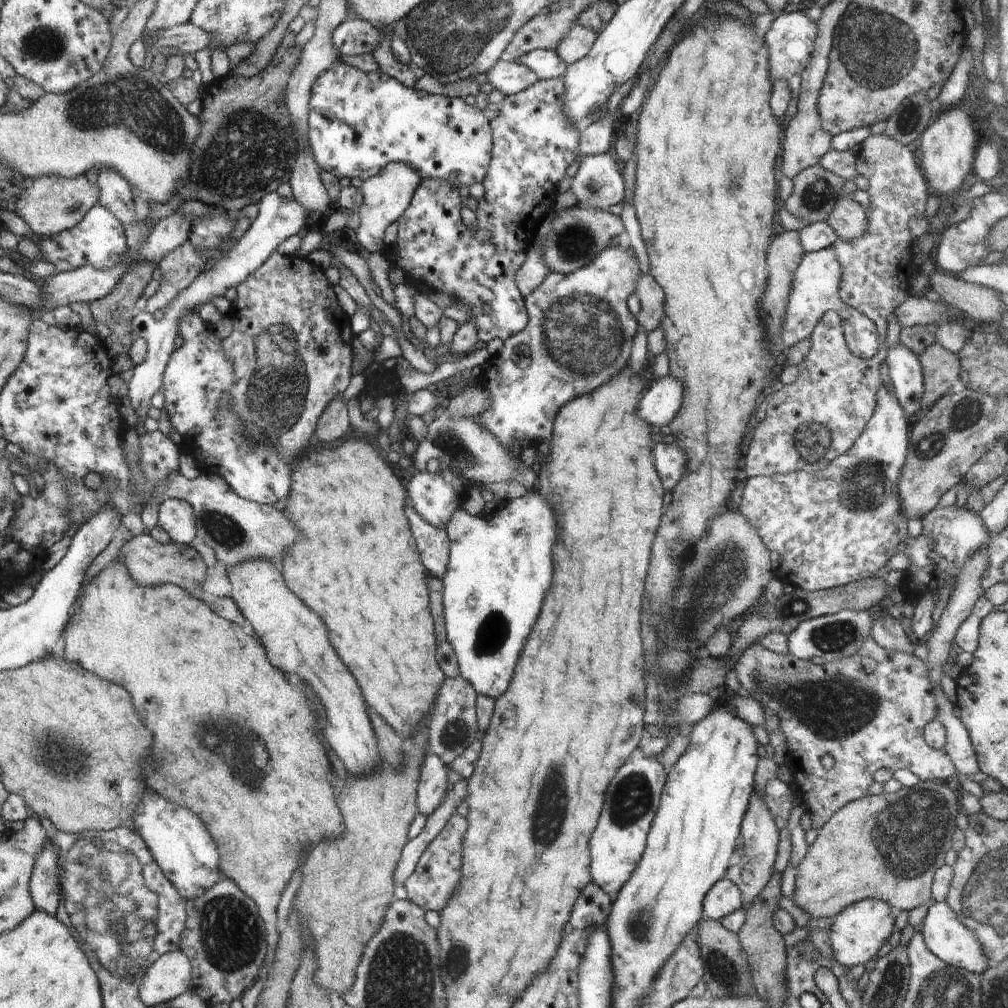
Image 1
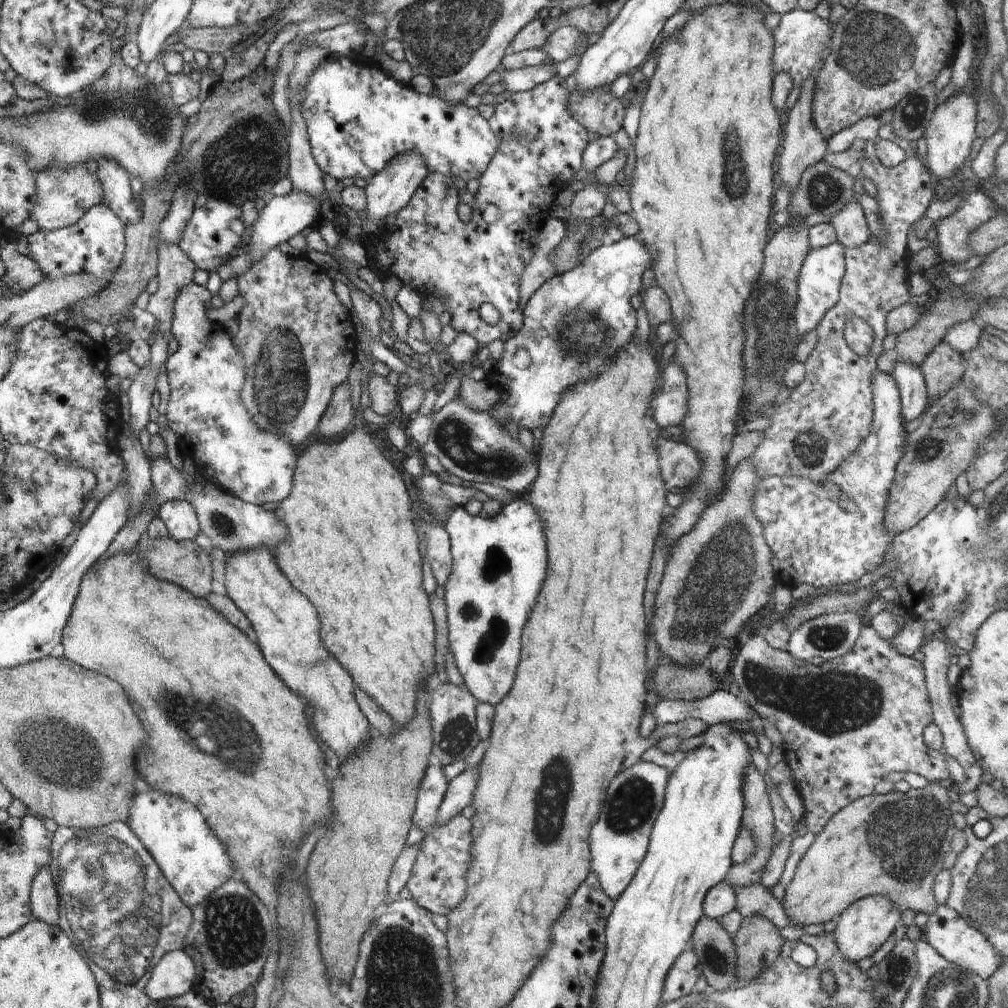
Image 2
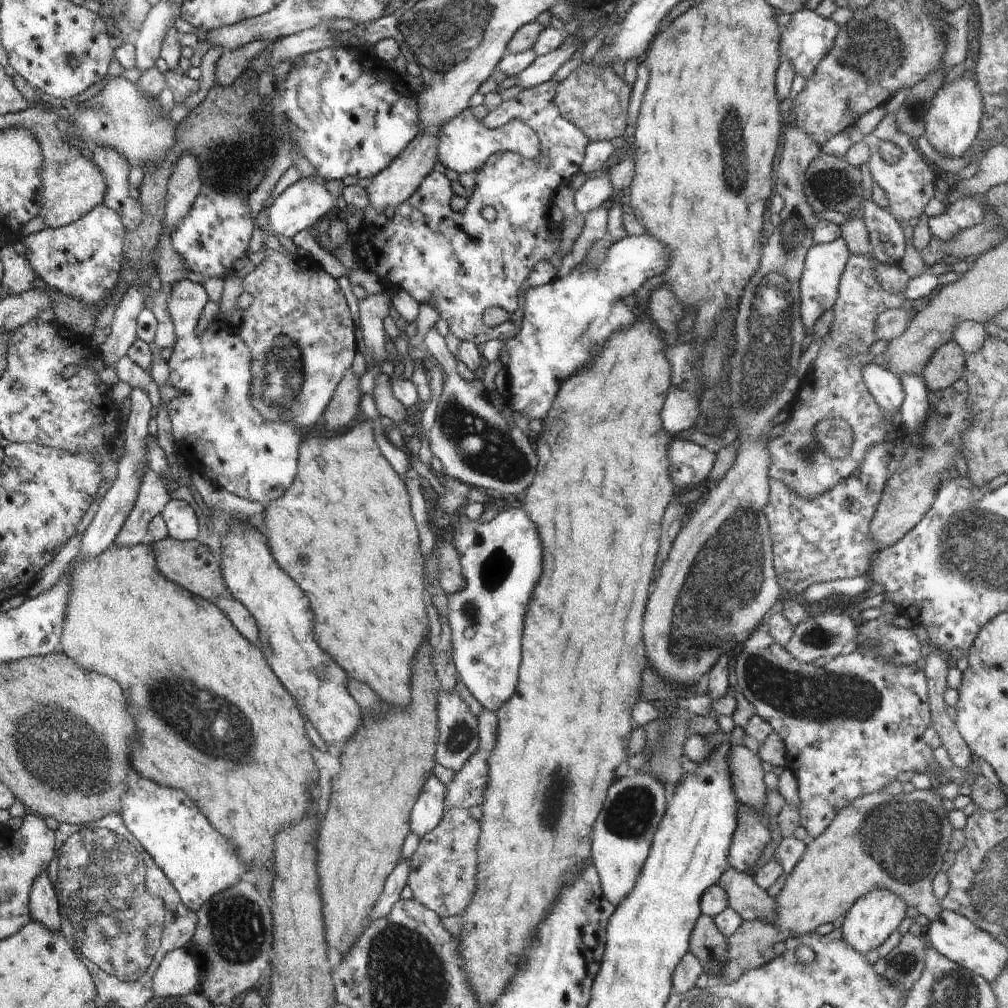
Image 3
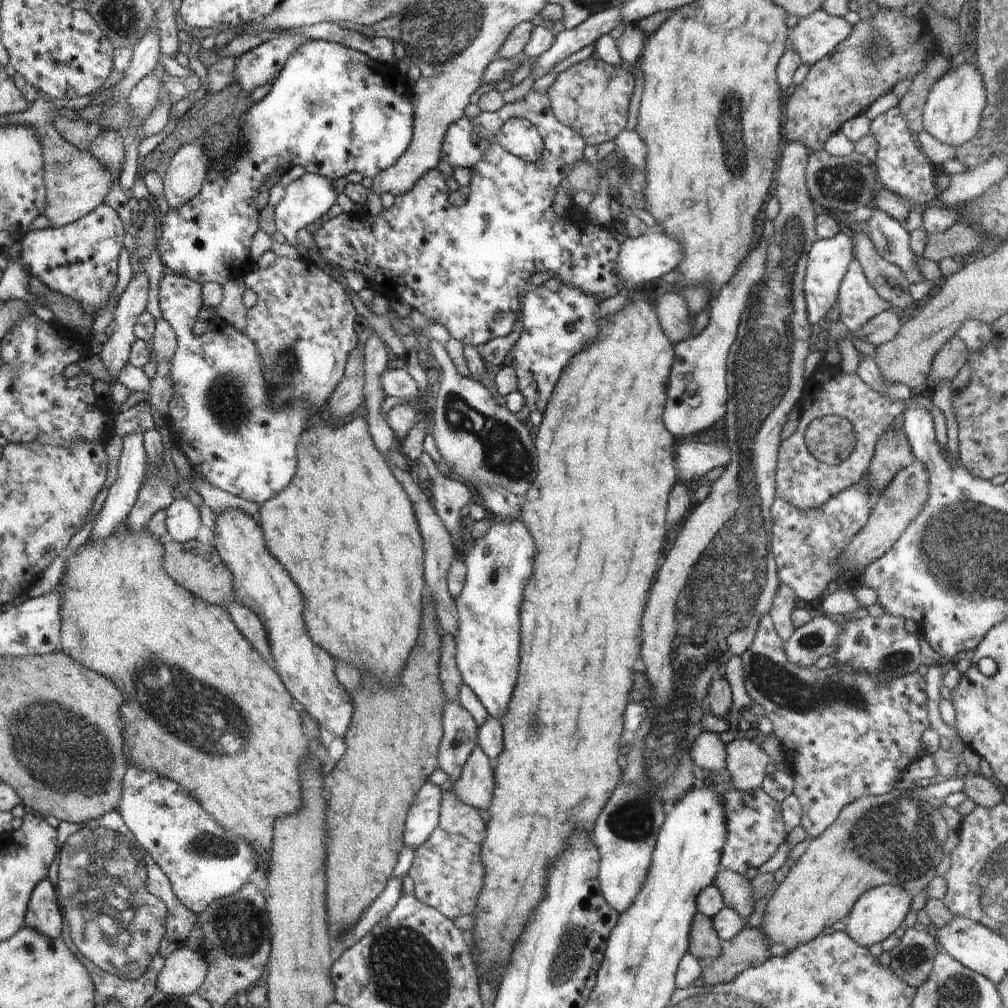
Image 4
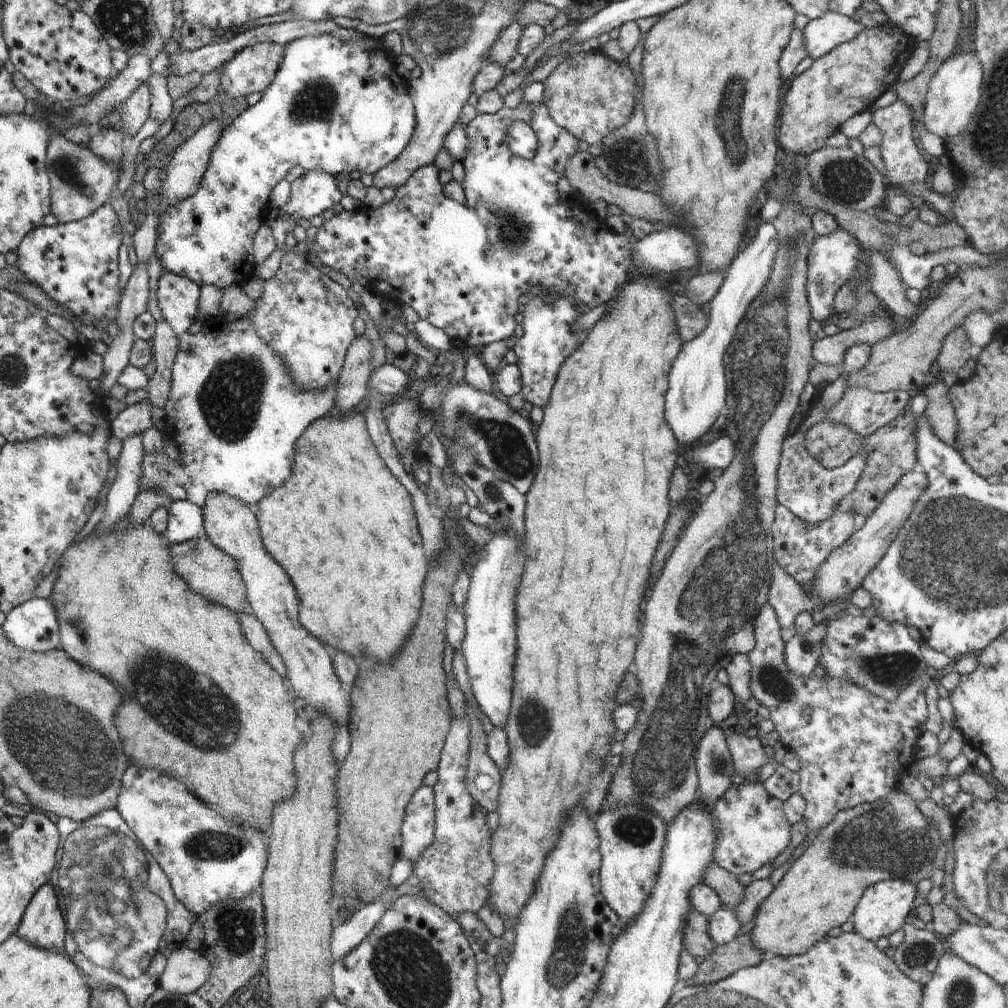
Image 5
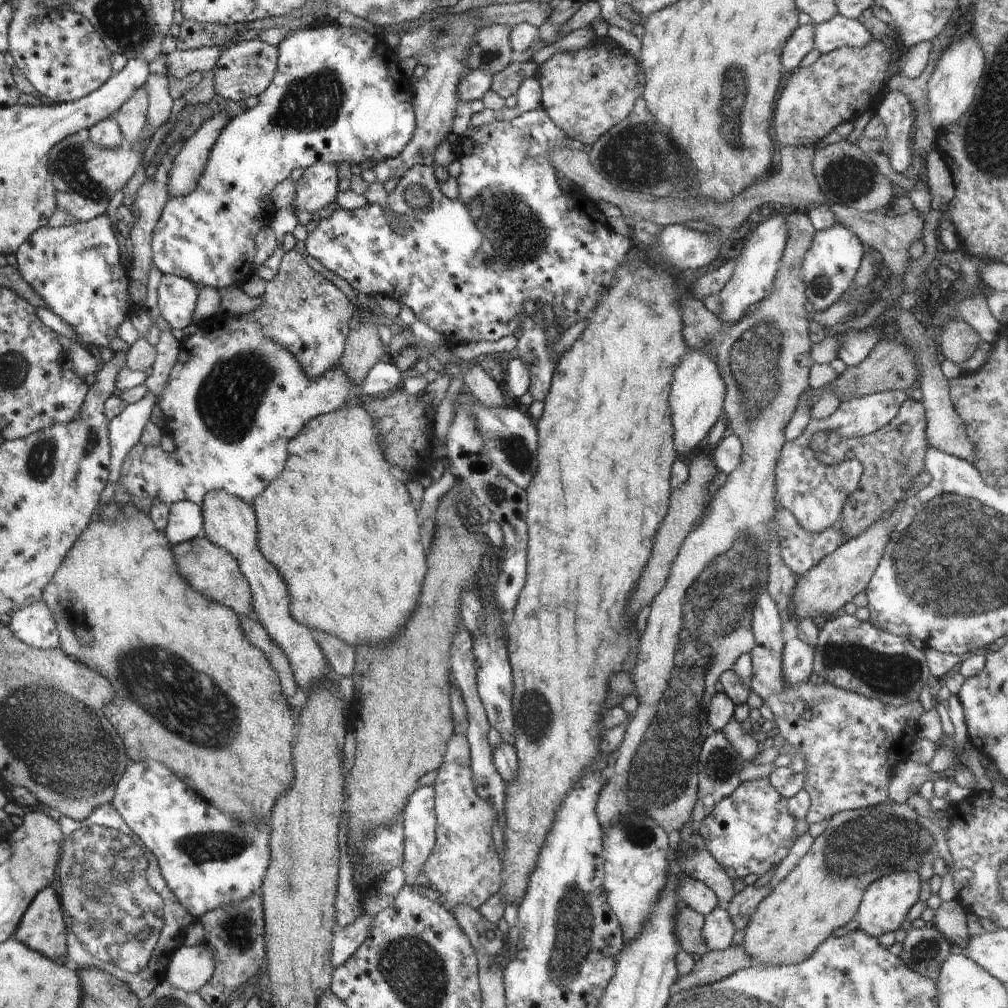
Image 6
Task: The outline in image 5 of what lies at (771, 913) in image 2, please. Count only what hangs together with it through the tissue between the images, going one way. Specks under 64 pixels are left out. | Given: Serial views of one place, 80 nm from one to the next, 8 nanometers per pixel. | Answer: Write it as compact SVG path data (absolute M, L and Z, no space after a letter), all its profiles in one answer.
M714 861L709 864L705 870L705 875L701 880L706 883L717 895L724 907L734 908L740 906L744 898L745 886L740 885L738 877L725 868L719 867Z

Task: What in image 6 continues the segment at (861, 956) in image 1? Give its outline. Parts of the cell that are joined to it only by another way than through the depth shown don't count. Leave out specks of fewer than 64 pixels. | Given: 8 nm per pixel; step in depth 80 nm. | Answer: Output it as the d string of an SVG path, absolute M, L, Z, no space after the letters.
M894 872L872 882L864 892L858 912L853 919L858 922L858 930L876 939L887 932L899 930L907 920L907 914L912 906L918 902L920 892L921 884L917 872Z

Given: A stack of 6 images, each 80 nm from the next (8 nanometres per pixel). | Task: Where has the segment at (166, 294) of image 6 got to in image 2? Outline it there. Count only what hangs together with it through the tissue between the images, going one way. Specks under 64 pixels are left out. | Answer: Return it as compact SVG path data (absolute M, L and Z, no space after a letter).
M192 282L178 292L174 302L172 335L178 341L178 350L168 356L165 365L170 384L170 402L165 417L171 428L182 428L184 440L199 454L202 463L202 476L216 486L224 488L228 494L239 500L259 505L282 503L292 494L293 480L296 476L296 450L284 435L275 435L261 429L247 406L243 403L242 392L247 380L247 364L242 352L234 346L234 340L220 324L206 318L206 301L211 295L205 287Z

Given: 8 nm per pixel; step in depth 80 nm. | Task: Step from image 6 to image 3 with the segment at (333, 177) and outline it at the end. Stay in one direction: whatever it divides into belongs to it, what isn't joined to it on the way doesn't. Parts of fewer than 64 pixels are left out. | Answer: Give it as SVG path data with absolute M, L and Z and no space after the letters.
M301 178L284 190L268 208L268 233L274 236L293 238L298 232L307 230L319 223L325 216L333 213L335 198L326 190L324 180L316 178Z

